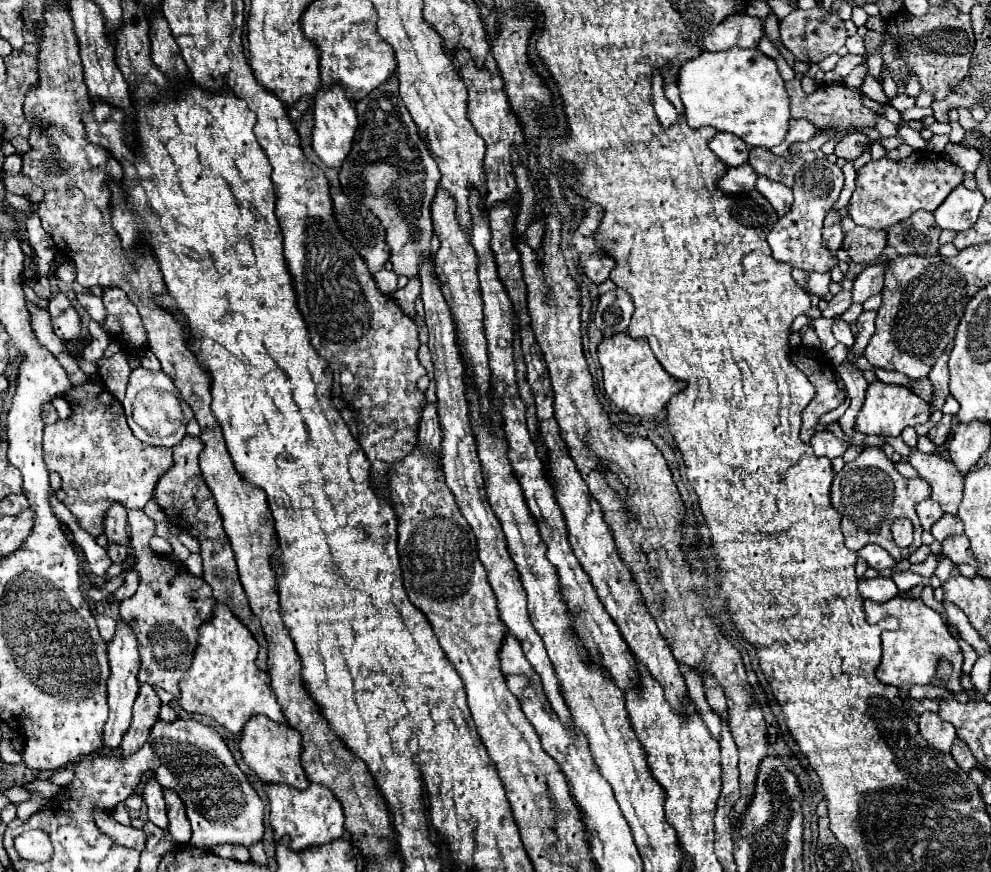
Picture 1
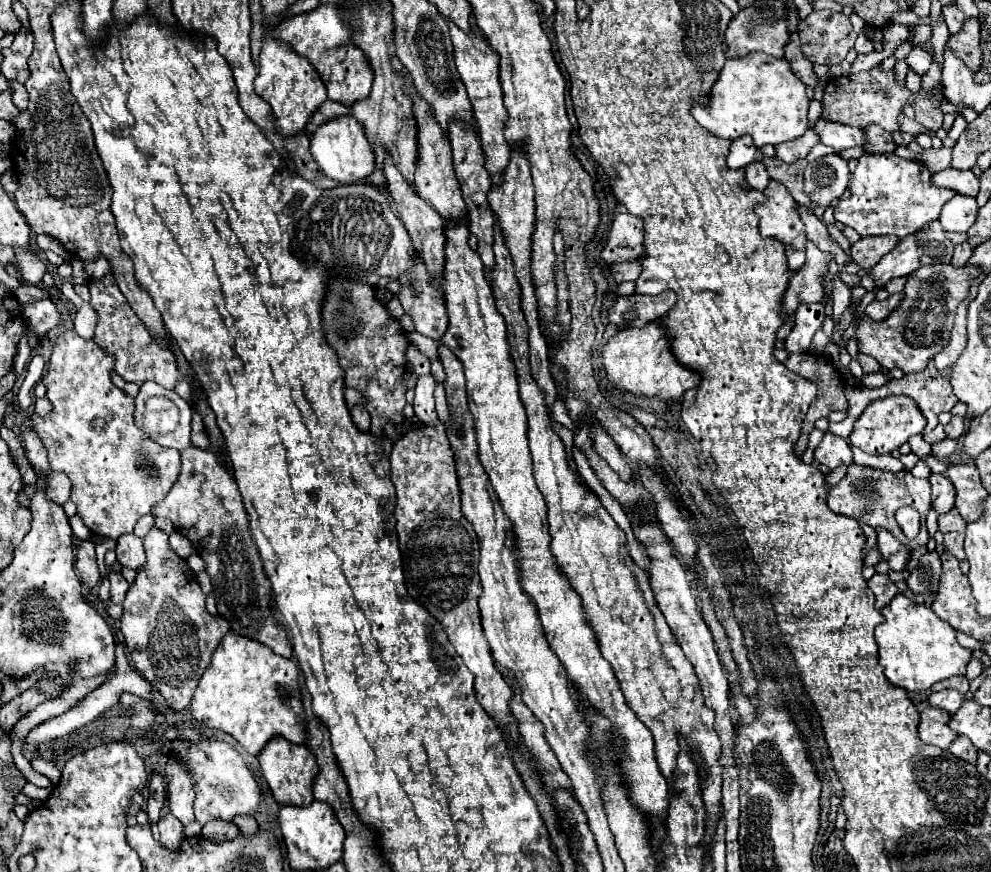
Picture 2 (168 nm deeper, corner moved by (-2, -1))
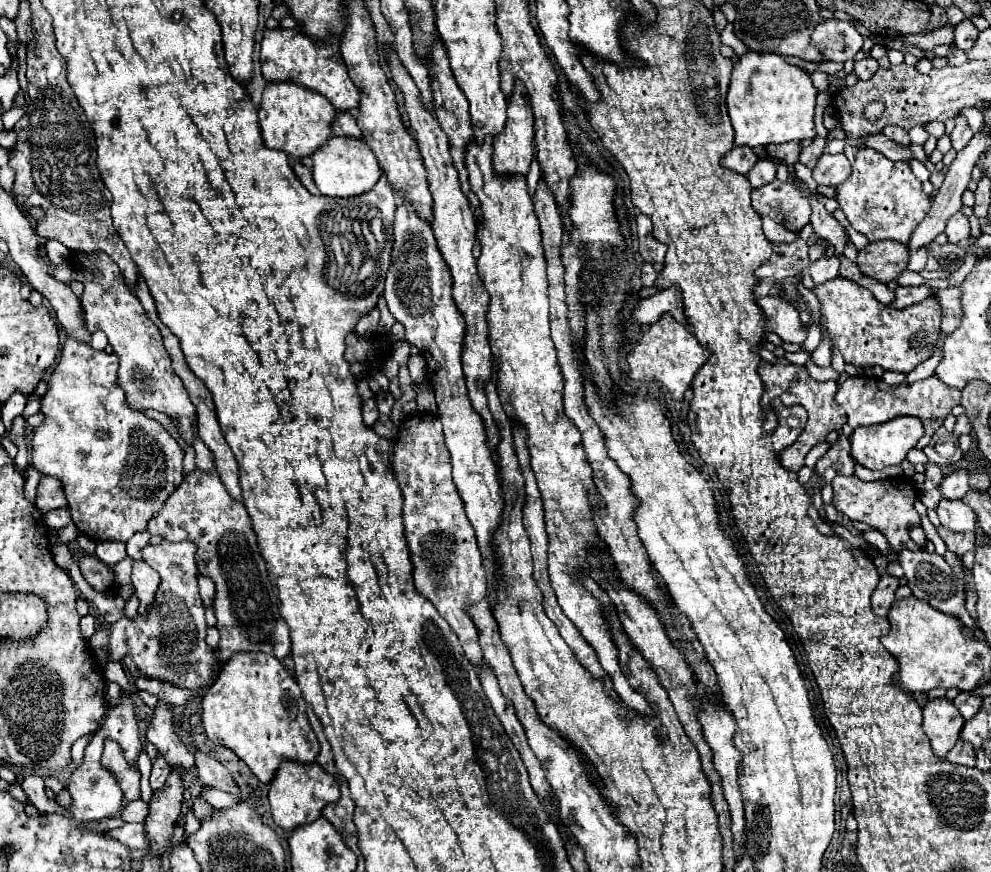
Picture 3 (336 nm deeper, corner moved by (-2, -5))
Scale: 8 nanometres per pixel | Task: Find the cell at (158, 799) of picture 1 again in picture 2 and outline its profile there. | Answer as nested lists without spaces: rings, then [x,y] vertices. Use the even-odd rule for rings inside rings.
[[[166,813],[158,821],[158,831],[162,845],[166,845],[170,851],[176,851],[180,847],[180,841],[184,839],[184,827],[172,813]]]

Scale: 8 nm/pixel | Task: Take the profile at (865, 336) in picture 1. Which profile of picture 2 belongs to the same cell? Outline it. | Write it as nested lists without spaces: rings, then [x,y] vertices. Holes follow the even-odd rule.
[[[902,293],[900,295],[890,295],[888,299],[884,301],[872,301],[868,307],[866,307],[866,315],[872,319],[872,321],[884,321],[900,303],[902,299]]]

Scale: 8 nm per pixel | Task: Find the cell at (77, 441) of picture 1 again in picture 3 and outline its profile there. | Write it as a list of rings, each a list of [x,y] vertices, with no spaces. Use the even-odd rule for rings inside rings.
[[[68,339],[64,341],[62,345],[62,355],[60,355],[60,361],[56,363],[54,367],[54,373],[48,381],[48,393],[42,397],[42,405],[40,405],[40,411],[44,413],[44,423],[40,427],[34,429],[34,435],[32,435],[32,465],[46,473],[46,475],[52,475],[52,477],[58,477],[64,485],[64,493],[66,493],[66,499],[68,499],[68,509],[72,513],[72,521],[74,525],[78,527],[80,533],[84,533],[86,537],[94,539],[94,541],[128,541],[134,533],[138,531],[144,531],[148,521],[162,509],[164,501],[168,499],[168,495],[182,483],[184,479],[184,469],[182,469],[182,449],[180,445],[170,437],[170,433],[154,419],[146,417],[144,413],[140,411],[132,411],[130,407],[126,407],[126,397],[124,397],[124,391],[118,387],[116,383],[116,371],[118,371],[118,357],[114,353],[106,353],[106,351],[96,351],[92,347],[86,347],[84,343],[78,343],[76,339]]]

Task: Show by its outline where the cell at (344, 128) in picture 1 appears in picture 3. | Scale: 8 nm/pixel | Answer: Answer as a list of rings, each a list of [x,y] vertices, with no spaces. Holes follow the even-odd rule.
[[[332,137],[326,147],[312,155],[312,177],[316,187],[326,197],[354,197],[370,191],[382,175],[378,159],[364,141],[348,137]]]

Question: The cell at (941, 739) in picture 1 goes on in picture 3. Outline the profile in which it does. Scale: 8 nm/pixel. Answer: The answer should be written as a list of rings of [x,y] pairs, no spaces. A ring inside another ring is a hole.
[[[932,699],[922,709],[922,727],[938,757],[944,757],[954,747],[962,725],[964,717],[948,699]]]

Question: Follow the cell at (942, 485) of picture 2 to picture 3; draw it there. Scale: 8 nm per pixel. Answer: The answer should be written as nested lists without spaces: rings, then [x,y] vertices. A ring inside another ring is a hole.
[[[966,469],[948,473],[944,477],[944,481],[942,481],[942,487],[940,487],[942,497],[946,497],[946,499],[962,499],[966,495],[966,491],[970,489],[968,475],[970,475],[970,471],[966,471]]]

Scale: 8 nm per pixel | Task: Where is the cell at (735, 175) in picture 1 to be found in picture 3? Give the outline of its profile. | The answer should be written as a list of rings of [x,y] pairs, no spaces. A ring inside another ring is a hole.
[[[760,159],[746,177],[748,177],[750,185],[756,189],[760,185],[770,183],[776,177],[776,165],[772,161],[768,161],[768,159]]]

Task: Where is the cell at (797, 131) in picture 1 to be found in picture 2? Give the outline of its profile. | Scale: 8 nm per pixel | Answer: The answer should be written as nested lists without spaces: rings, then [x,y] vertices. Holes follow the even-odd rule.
[[[818,119],[812,125],[812,129],[820,137],[820,143],[832,147],[834,151],[842,151],[842,149],[850,149],[850,147],[856,147],[856,145],[864,145],[864,131],[858,131],[854,127],[846,127],[842,123]]]

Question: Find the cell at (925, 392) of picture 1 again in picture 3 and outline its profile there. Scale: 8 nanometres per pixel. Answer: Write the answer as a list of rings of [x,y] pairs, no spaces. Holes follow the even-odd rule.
[[[936,375],[916,381],[916,383],[902,383],[902,385],[888,385],[876,377],[848,377],[838,387],[834,399],[838,405],[842,405],[846,409],[848,425],[852,429],[880,425],[880,423],[886,423],[886,421],[892,421],[892,419],[904,417],[904,415],[918,417],[926,429],[924,437],[918,443],[918,449],[922,449],[932,439],[934,431],[938,427],[942,427],[944,419],[950,415],[950,409],[954,405],[960,405],[960,391],[954,387],[948,387]]]

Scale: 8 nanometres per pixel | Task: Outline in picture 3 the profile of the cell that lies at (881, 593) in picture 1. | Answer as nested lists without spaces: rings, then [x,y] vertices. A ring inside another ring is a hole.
[[[884,573],[880,577],[880,583],[876,585],[874,593],[872,593],[872,611],[874,615],[888,615],[892,603],[896,601],[896,589],[900,585],[900,579],[898,577],[892,577],[888,573]]]

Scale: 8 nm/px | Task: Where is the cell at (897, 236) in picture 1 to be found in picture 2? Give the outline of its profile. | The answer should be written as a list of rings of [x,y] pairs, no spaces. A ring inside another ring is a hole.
[[[932,221],[932,223],[924,225],[922,229],[914,231],[914,235],[916,235],[922,265],[950,263],[952,253],[954,253],[954,245],[946,239],[940,221]]]

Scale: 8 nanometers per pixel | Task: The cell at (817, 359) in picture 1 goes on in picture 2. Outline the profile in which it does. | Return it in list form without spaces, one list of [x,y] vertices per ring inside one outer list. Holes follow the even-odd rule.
[[[790,353],[790,357],[784,361],[784,365],[814,381],[818,387],[818,395],[812,401],[808,413],[806,413],[806,423],[804,423],[804,433],[800,435],[800,443],[796,445],[796,453],[802,455],[804,441],[808,443],[808,433],[814,429],[814,421],[820,417],[826,417],[830,411],[846,411],[846,393],[844,393],[844,375],[836,369],[834,365],[824,357],[824,355],[814,355],[814,353]]]

